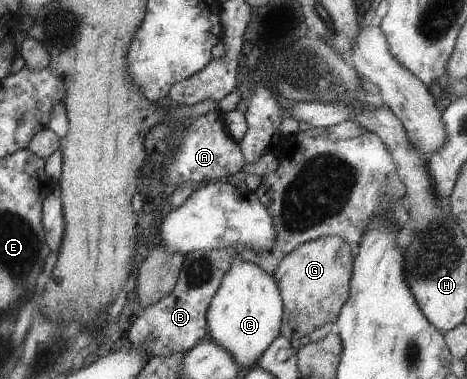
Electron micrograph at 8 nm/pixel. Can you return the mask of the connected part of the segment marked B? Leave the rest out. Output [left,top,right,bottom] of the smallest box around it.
[128,247,239,357]

